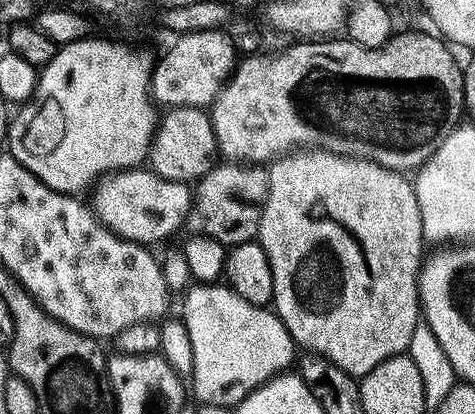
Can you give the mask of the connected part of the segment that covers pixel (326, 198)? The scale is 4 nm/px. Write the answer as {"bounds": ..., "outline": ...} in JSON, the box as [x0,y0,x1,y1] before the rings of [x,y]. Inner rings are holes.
{"bounds":[258,148,426,378],"outline":[[[322,148],[293,150],[286,156],[276,157],[267,165],[267,170],[268,193],[264,199],[262,218],[258,225],[260,231],[258,243],[265,251],[272,271],[271,303],[274,305],[276,315],[280,317],[292,336],[293,342],[301,349],[304,348],[305,353],[326,358],[334,362],[334,366],[346,370],[346,374],[357,378],[370,374],[370,370],[374,370],[378,362],[386,362],[386,358],[407,353],[410,338],[414,338],[416,325],[422,320],[418,279],[422,257],[425,255],[424,247],[426,247],[422,230],[422,214],[413,181],[407,175],[378,166],[372,160],[359,160],[357,156],[340,156],[336,152],[326,152]]]}

